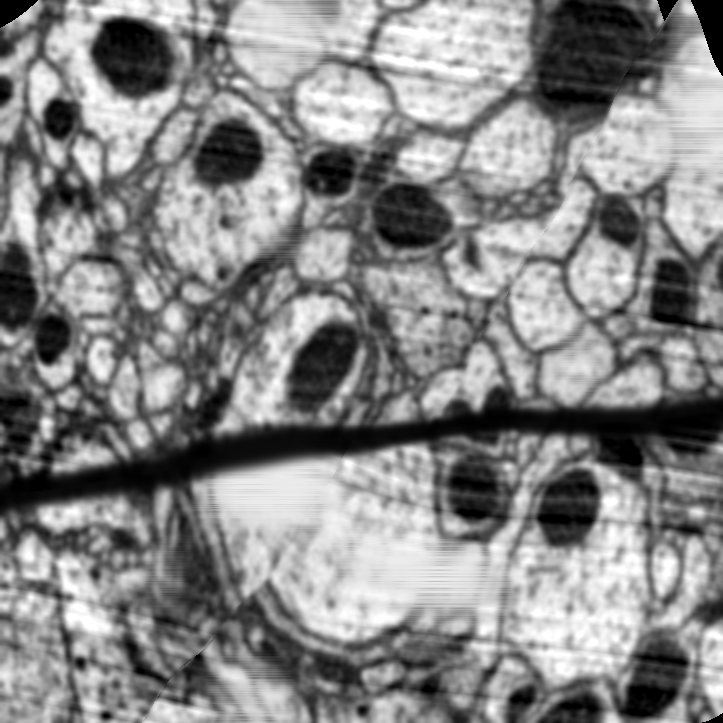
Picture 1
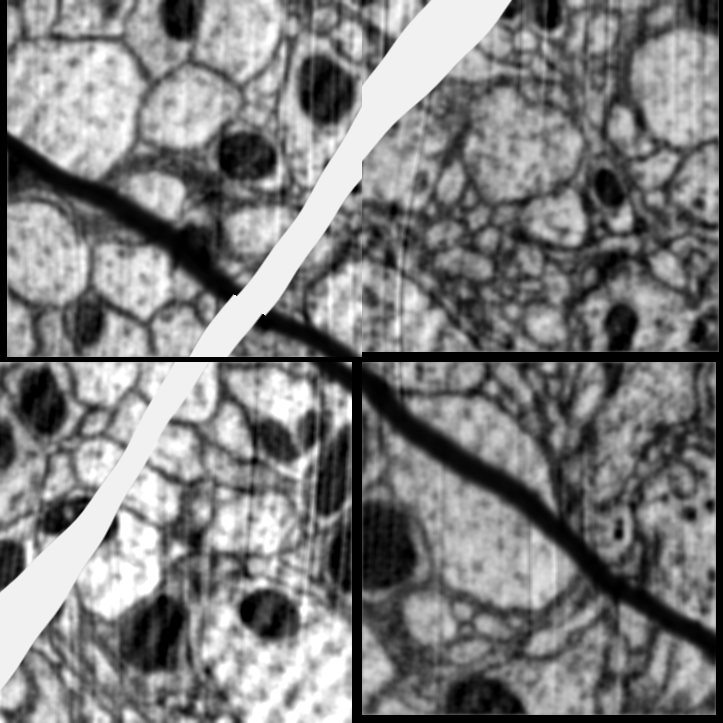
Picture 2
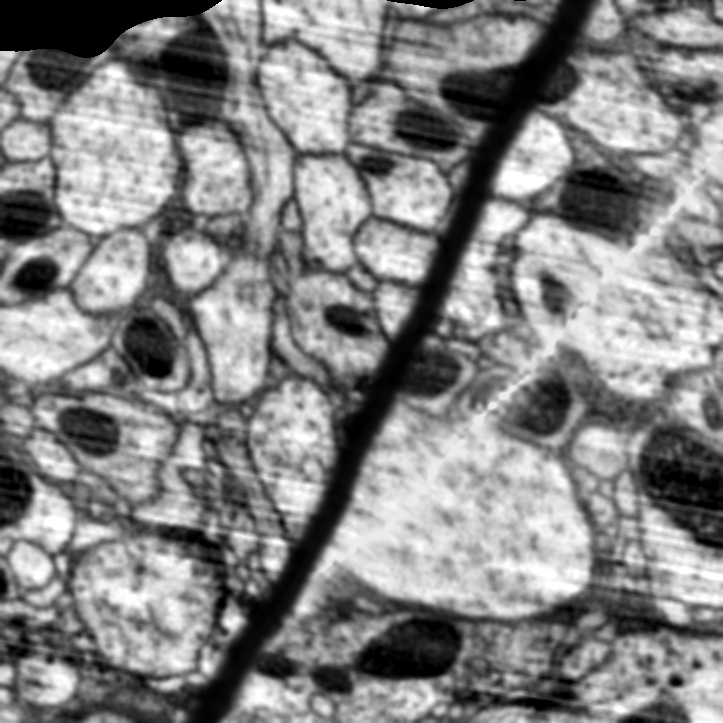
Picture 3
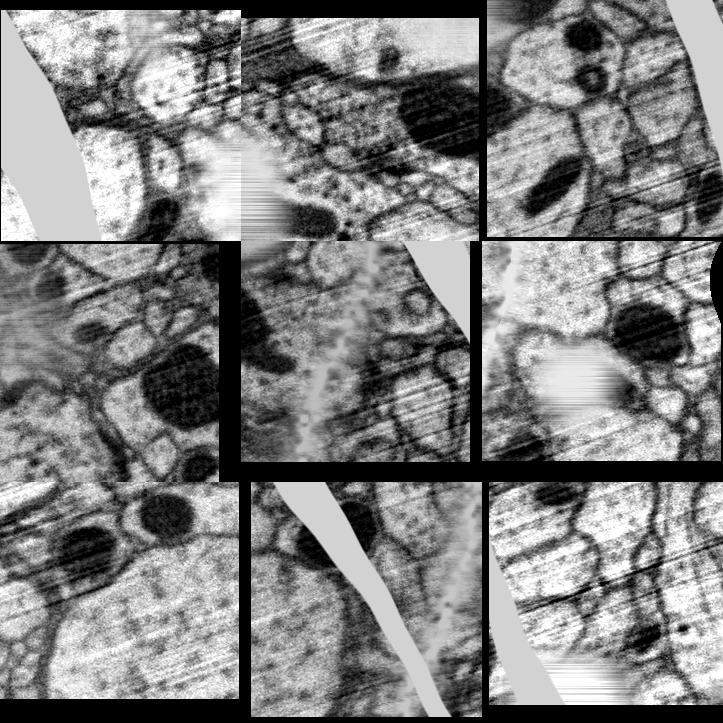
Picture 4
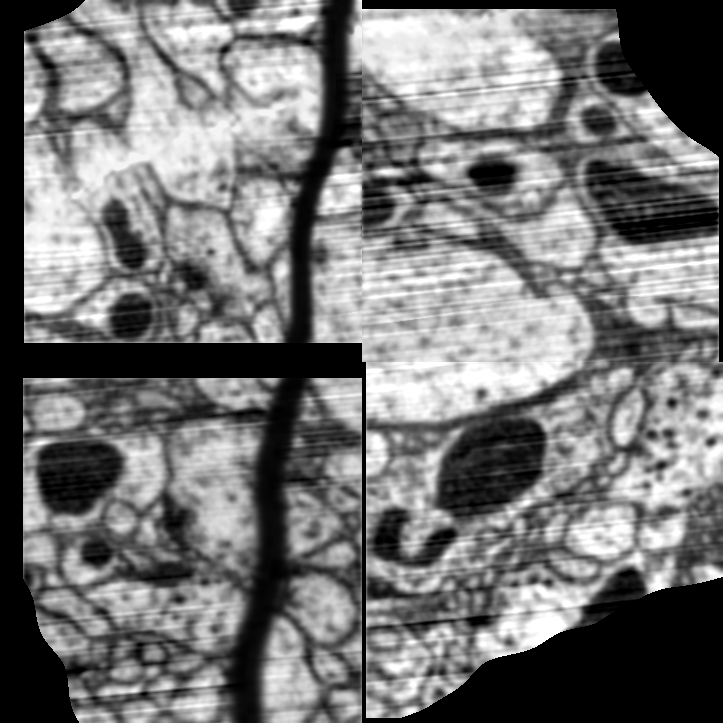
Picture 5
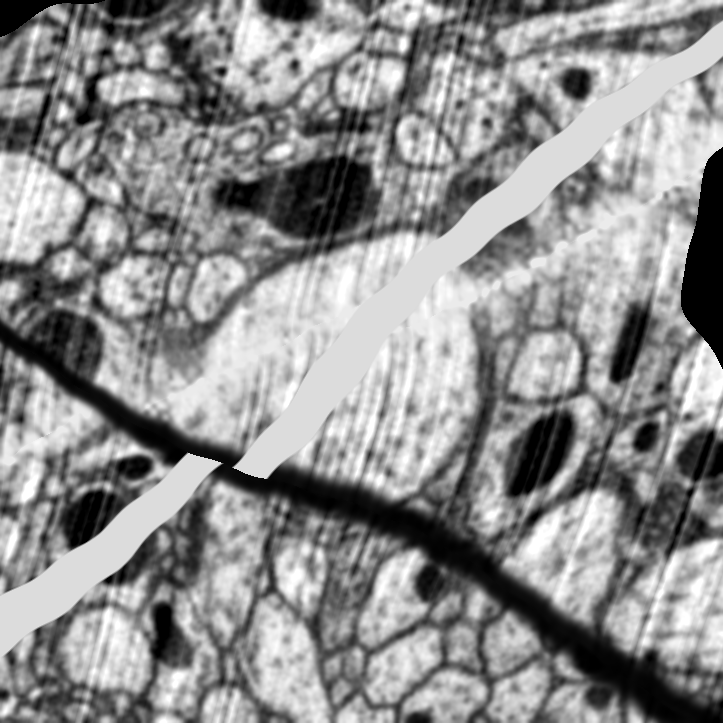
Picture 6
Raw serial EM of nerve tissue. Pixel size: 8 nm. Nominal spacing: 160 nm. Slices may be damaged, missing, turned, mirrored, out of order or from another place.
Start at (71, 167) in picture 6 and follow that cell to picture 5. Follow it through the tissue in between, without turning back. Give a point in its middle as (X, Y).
(329, 666)

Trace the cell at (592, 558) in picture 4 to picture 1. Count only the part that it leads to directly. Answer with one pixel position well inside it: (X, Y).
(542, 313)

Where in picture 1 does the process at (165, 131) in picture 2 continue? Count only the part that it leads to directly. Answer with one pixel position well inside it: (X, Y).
(339, 103)

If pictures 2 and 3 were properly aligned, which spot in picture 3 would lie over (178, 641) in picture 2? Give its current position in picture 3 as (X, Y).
(604, 235)

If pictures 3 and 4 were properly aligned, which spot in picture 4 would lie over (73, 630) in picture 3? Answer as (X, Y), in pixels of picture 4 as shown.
(145, 52)

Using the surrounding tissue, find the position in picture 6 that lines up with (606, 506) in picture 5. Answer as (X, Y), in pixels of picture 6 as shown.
(369, 89)

